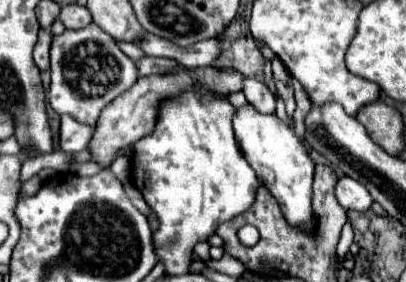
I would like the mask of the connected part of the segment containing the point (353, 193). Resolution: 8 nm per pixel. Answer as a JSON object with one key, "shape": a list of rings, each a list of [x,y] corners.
{"shape":[[[344,176],[336,184],[336,198],[344,210],[358,210],[364,212],[372,206],[370,192],[356,180]]]}

